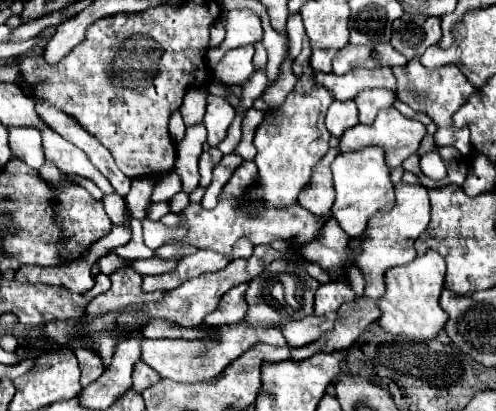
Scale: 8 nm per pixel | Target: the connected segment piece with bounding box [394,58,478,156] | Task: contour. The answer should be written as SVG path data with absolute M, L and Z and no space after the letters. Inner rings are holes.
M414 58L414 60L408 60L406 66L394 66L394 76L398 80L398 88L396 88L398 100L406 102L416 112L424 112L438 126L438 130L434 132L434 144L436 146L452 146L458 152L462 152L464 156L468 156L472 152L470 130L468 128L454 128L452 116L478 90L472 88L472 84L462 76L462 72L428 70L420 64L420 58Z

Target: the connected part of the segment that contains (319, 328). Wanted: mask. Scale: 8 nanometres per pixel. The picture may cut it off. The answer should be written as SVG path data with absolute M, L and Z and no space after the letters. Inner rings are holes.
M330 312L326 316L306 316L304 320L298 322L290 322L286 326L282 326L282 332L286 336L286 342L294 348L310 344L314 340L320 338L322 332L332 330L332 326L336 324L336 312Z

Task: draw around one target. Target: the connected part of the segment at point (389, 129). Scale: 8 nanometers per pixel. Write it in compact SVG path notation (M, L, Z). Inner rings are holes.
M388 108L388 110L382 110L378 112L376 116L376 122L370 124L370 126L354 126L354 128L348 128L340 142L338 142L338 152L356 152L356 150L362 150L366 146L378 146L378 148L384 148L384 154L386 154L386 164L388 168L396 168L400 166L408 156L412 156L416 150L418 150L418 144L420 140L424 138L426 134L426 128L424 124L416 122L416 120L408 120L404 118L396 108Z

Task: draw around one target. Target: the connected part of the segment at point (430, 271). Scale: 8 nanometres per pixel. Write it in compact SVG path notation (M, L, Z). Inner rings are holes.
M428 250L424 256L416 256L406 266L390 268L384 276L386 292L382 298L378 298L378 308L382 310L382 316L378 320L380 326L386 332L406 334L416 340L434 338L448 318L438 304L438 296L444 286L444 272L446 272L444 258L434 250Z

